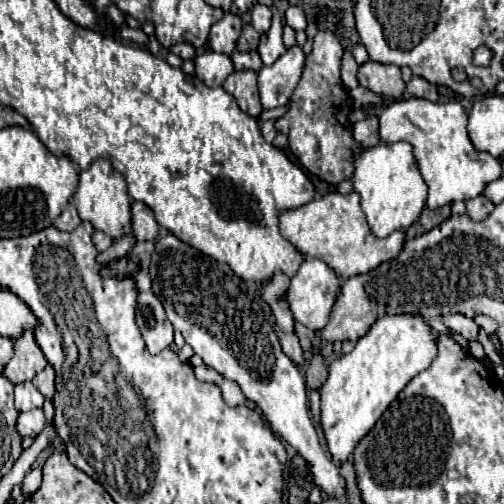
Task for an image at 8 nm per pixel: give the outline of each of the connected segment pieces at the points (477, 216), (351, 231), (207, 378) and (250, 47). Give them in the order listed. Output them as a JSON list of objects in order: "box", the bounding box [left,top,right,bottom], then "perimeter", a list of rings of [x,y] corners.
[{"box":[466,196,494,222],"perimeter":[[[476,196],[476,198],[470,198],[466,202],[466,208],[468,208],[468,216],[474,220],[474,222],[482,222],[488,218],[488,214],[494,210],[494,204],[488,202],[484,196]]]},{"box":[280,192,406,280],"perimeter":[[[332,192],[296,210],[282,212],[280,214],[280,234],[286,240],[290,240],[304,256],[326,262],[342,280],[356,276],[356,274],[370,272],[382,262],[398,258],[406,242],[406,228],[394,230],[386,238],[376,238],[370,232],[366,216],[360,208],[360,196],[356,192],[350,192],[350,194]]]},{"box":[196,364,224,384],"perimeter":[[[206,364],[196,368],[196,376],[198,376],[198,380],[204,380],[204,382],[216,382],[216,384],[224,382],[224,376]]]},{"box":[236,24,260,52],"perimeter":[[[246,24],[242,30],[242,36],[238,38],[236,50],[238,52],[254,52],[258,46],[258,40],[260,40],[260,34],[250,24]]]}]

